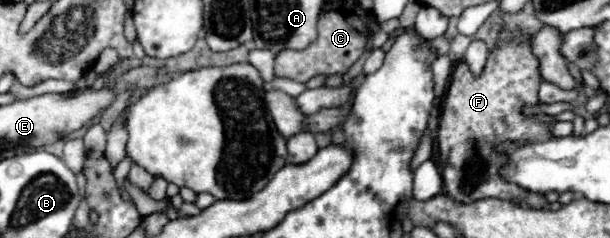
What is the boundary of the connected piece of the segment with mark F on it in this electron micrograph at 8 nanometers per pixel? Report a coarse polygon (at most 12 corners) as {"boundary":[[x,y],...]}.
{"boundary":[[507,30],[479,76],[457,64],[437,134],[445,192],[529,208],[503,142],[547,142],[531,38]]}

